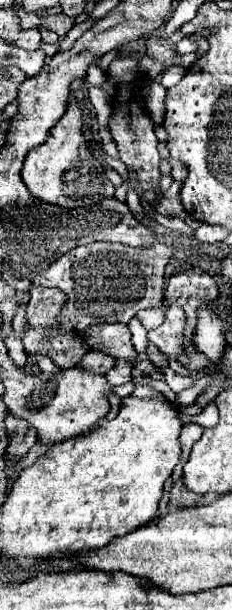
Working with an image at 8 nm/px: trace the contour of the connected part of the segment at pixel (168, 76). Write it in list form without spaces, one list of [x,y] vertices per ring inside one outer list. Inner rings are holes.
[[[168,67],[168,69],[164,71],[160,83],[162,83],[164,89],[170,89],[170,87],[176,85],[184,75],[186,75],[186,69],[184,69],[184,67]]]

